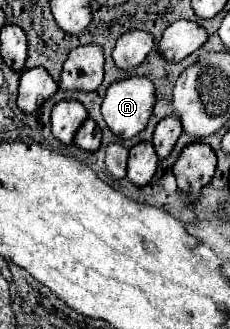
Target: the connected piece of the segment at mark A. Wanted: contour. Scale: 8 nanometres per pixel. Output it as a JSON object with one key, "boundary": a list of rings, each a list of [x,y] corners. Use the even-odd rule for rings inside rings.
{"boundary":[[[127,78],[107,88],[101,114],[109,130],[125,140],[145,130],[153,104],[155,88],[149,78]]]}

